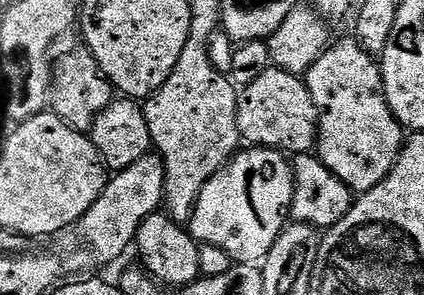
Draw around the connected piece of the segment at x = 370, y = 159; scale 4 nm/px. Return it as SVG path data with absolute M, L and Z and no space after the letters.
M347 36L338 42L332 41L327 51L307 69L305 81L313 96L313 104L319 113L319 136L317 139L317 157L358 196L377 188L393 168L399 158L405 141L405 131L393 116L383 91L383 72L380 63L354 37Z

